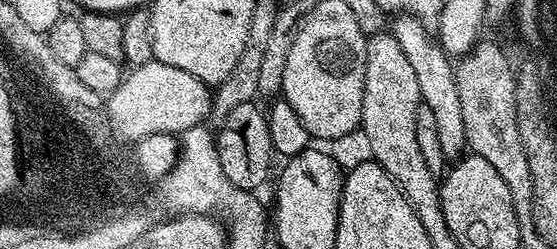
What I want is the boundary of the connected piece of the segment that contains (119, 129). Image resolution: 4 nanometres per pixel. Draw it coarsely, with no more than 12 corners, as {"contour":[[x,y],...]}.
{"contour":[[154,59],[107,98],[122,142],[210,116],[210,86]]}

